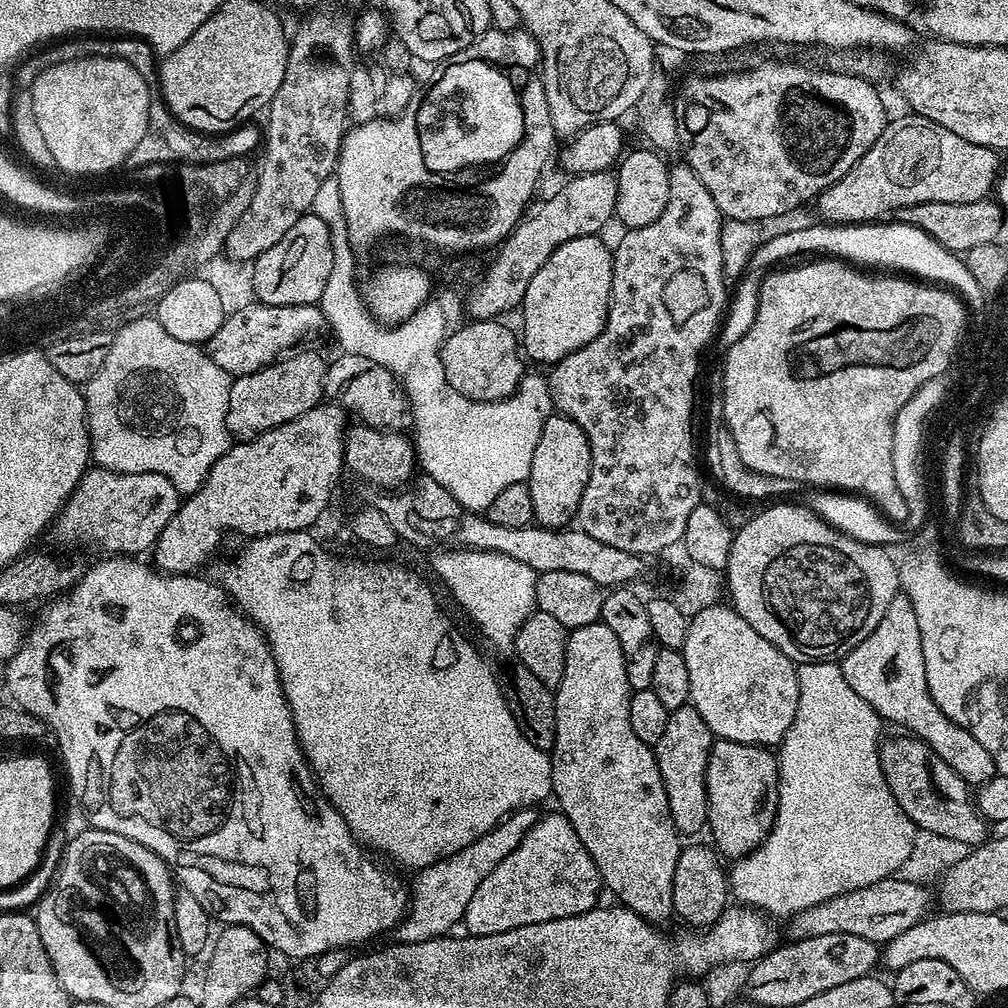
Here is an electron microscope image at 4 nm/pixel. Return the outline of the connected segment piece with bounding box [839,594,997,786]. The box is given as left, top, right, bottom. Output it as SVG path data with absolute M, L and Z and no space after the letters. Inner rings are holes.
M898 594L886 606L886 614L882 614L882 622L874 626L874 630L865 640L858 642L850 654L839 661L846 682L850 682L854 694L866 698L870 706L878 713L881 721L897 724L918 740L923 740L958 774L969 786L985 784L990 777L997 775L994 758L990 758L990 750L970 734L962 726L958 726L934 702L930 690L926 686L926 662L922 658L922 630L918 630L918 617L914 614L914 606L910 598Z

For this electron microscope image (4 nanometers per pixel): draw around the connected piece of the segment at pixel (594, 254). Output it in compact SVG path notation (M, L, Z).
M579 236L570 242L560 244L550 258L530 278L530 286L526 286L526 294L522 305L524 312L524 336L522 332L522 348L527 359L541 360L547 366L555 365L556 361L574 354L582 346L594 342L604 329L608 317L608 303L612 297L612 250L602 244L599 237Z

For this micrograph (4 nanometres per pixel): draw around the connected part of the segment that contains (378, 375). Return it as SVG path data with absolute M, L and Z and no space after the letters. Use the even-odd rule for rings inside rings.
M349 352L337 355L337 360L334 359L329 363L326 370L326 382L324 383L324 395L331 403L339 404L341 408L347 410L349 413L356 412L356 420L370 425L371 428L383 428L385 430L404 430L409 427L410 424L410 405L408 403L407 395L398 383L395 376L386 366L378 366L378 362L374 362L370 358L362 358L358 354L350 354Z

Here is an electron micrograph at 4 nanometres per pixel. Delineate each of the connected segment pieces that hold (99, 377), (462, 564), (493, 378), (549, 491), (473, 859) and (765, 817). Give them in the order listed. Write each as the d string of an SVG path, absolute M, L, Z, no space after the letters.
M155 318L148 320L132 320L128 323L121 323L121 336L116 341L116 347L112 349L112 355L104 365L103 372L94 374L94 378L88 381L84 392L84 403L88 413L88 439L90 441L90 456L99 467L111 472L125 472L126 474L142 474L143 472L153 472L162 474L174 482L174 486L182 494L191 494L198 491L203 486L208 471L226 454L230 447L230 433L226 426L226 410L230 402L230 390L232 389L233 377L229 376L218 362L209 358L207 351L201 345L182 342L174 338Z
M441 549L432 560L433 570L441 576L459 606L476 622L480 632L492 644L500 648L511 649L516 642L516 635L526 620L537 609L537 573L509 555L494 551L474 551L472 549Z
M469 319L467 323L457 332L449 331L444 337L444 345L440 347L446 382L450 382L458 394L471 400L506 400L509 396L515 396L526 375L526 360L517 333L515 336L506 325L500 324L504 322L499 319Z
M553 414L544 421L538 446L534 446L534 462L530 462L530 474L526 481L530 499L534 502L534 520L542 528L569 527L576 520L576 511L582 502L582 490L590 478L590 442L568 416Z
M535 807L517 809L470 846L421 869L415 875L417 878L413 888L410 888L408 915L397 925L395 939L399 943L416 944L418 941L447 935L454 924L459 925L479 883L506 855L517 848L522 838L536 825L539 817L539 811Z
M713 739L708 773L706 774L706 790L708 791L708 823L707 831L712 831L711 843L725 857L739 858L753 852L770 834L776 821L778 810L778 790L780 789L780 766L775 755L772 756L767 747L759 744L743 744L729 740Z

